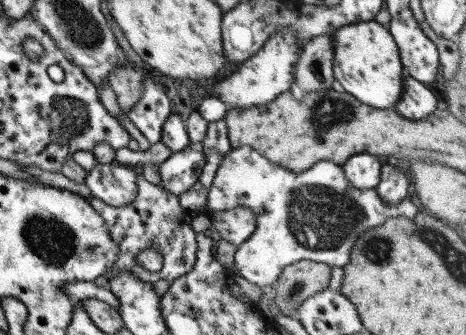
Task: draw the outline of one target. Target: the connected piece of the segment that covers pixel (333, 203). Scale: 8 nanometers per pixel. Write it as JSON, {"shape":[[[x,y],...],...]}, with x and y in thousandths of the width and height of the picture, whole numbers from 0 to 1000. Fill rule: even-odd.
{"shape":[[[526,433],[494,442],[483,457],[444,564],[442,621],[433,636],[496,627],[506,615],[524,615],[545,639],[547,681],[534,710],[509,734],[502,797],[526,836],[569,863],[588,848],[609,794],[639,776],[689,782],[706,797],[734,800],[749,782],[749,755],[762,710],[781,687],[813,675],[830,648],[854,645],[886,657],[897,633],[895,618],[873,588],[865,588],[852,609],[833,612],[820,600],[805,564],[770,567],[753,555],[738,528],[734,493],[697,478],[676,484],[667,507],[650,507],[646,519],[631,516],[590,496],[549,448]]]}

